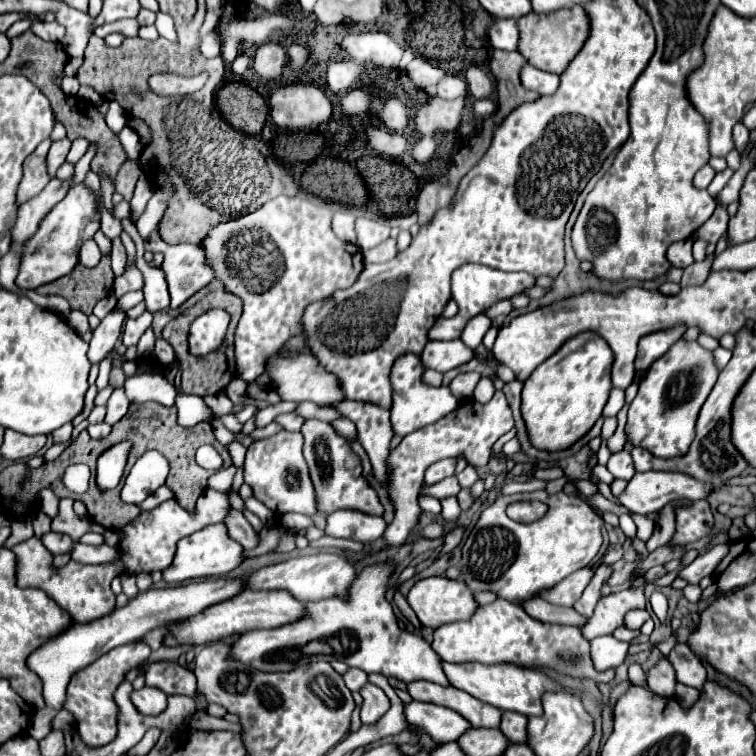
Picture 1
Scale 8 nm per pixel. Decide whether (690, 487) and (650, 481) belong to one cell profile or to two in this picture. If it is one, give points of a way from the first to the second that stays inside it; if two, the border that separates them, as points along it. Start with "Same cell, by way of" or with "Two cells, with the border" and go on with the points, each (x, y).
Same cell, by way of (666, 481)

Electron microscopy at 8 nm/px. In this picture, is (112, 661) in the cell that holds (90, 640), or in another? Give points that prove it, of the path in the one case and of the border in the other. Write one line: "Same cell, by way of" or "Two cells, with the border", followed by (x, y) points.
Two cells, with the border (63, 709), (63, 702), (66, 700), (66, 689), (71, 681), (71, 676), (75, 672), (86, 668), (113, 648), (140, 641)

